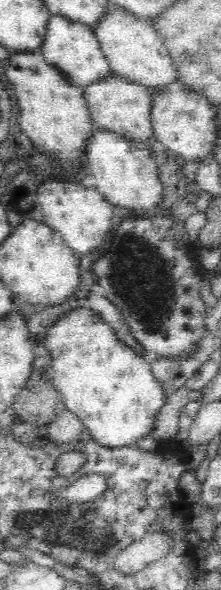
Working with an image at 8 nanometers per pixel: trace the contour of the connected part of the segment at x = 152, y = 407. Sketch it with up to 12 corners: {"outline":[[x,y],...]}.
{"outline":[[100,315],[48,330],[54,386],[95,444],[152,434],[165,403],[149,358]]}

